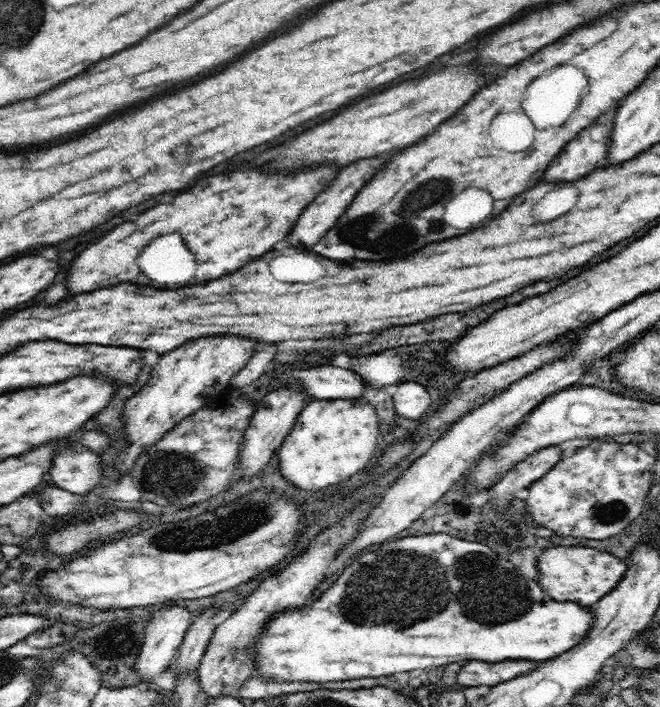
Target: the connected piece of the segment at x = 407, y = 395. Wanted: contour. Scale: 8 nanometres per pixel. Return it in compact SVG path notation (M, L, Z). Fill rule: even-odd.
M406 381L392 389L393 404L398 415L407 419L422 417L431 406L431 396L426 387Z

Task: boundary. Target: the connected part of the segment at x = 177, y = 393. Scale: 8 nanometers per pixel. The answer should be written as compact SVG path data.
M212 336L196 338L196 342L186 342L184 346L162 354L158 364L150 372L150 382L134 394L124 406L128 450L120 452L116 462L122 462L122 470L128 470L134 460L170 432L178 422L191 413L203 409L229 386L238 370L242 370L250 356L254 354L256 340L240 336Z

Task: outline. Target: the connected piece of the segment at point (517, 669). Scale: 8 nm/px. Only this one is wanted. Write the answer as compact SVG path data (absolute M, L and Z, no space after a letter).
M524 659L508 660L508 662L468 662L458 672L457 682L464 687L470 686L496 686L501 682L513 680L526 675L526 672L536 664L534 661Z

